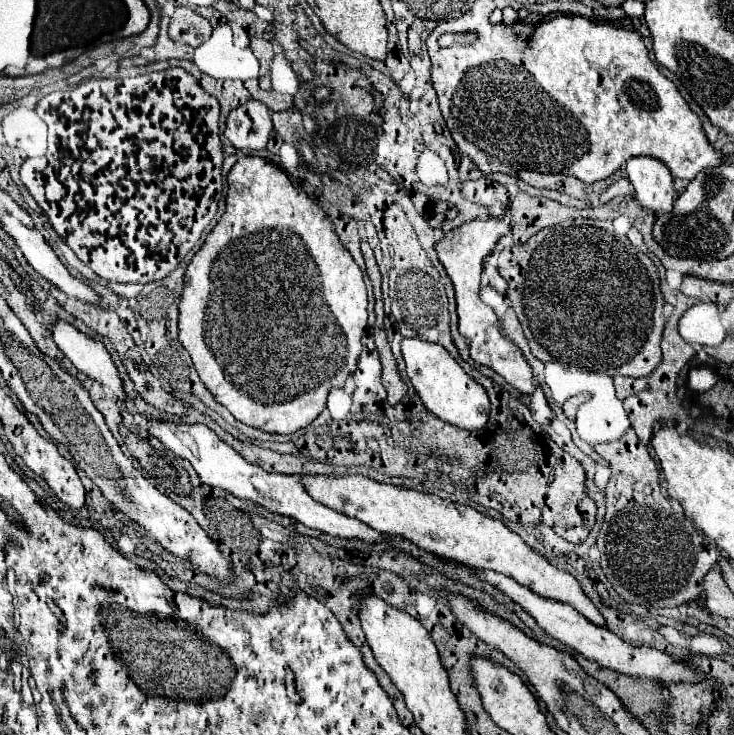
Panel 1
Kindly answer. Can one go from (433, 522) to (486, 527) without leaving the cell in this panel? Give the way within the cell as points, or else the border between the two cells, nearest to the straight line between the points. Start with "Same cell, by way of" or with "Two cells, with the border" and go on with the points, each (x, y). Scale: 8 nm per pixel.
Same cell, by way of (460, 526)

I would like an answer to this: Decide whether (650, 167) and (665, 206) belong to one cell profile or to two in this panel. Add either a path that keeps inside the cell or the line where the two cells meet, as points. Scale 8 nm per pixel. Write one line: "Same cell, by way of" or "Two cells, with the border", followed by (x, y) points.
Same cell, by way of (660, 196)

